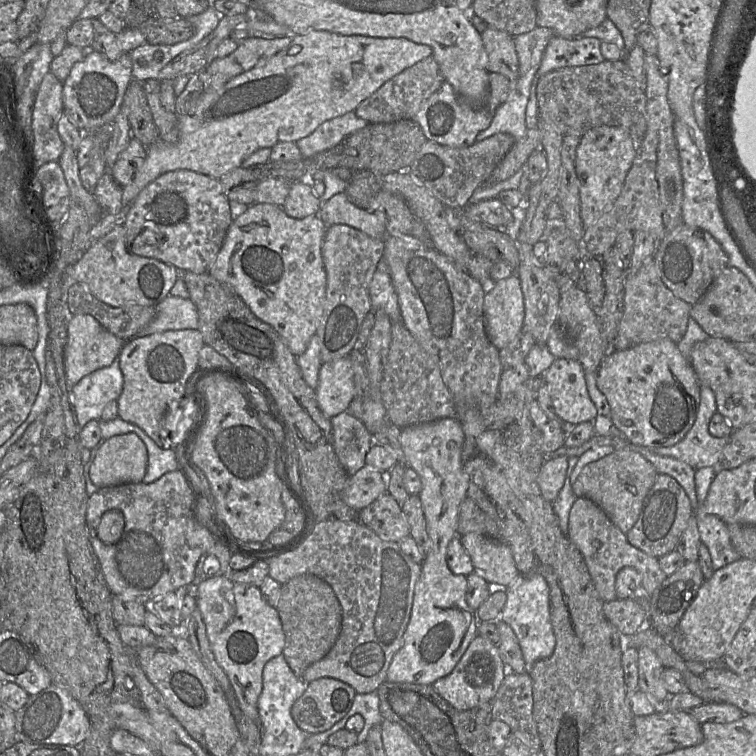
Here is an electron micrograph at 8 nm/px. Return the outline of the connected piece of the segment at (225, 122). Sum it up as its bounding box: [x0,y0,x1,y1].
[122,30,433,204]

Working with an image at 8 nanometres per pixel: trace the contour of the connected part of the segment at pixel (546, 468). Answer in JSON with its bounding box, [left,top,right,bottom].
[537,455,568,502]

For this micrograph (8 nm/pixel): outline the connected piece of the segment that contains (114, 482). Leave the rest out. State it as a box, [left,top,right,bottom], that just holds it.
[89,433,147,488]

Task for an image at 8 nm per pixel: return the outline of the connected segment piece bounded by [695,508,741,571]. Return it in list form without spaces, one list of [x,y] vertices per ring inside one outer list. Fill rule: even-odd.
[[[695,511],[701,542],[708,548],[714,571],[740,559],[731,544],[728,526],[719,517]]]

